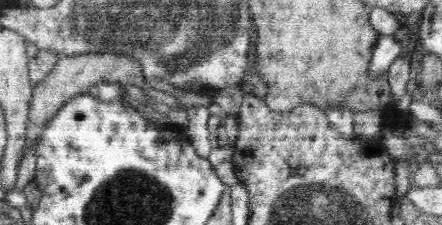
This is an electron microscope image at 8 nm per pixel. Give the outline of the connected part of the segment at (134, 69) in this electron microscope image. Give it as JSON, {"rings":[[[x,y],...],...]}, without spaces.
{"rings":[[[82,53],[82,55],[64,55],[56,62],[54,69],[32,89],[29,99],[29,120],[26,132],[25,149],[38,143],[44,133],[46,124],[58,113],[58,110],[70,99],[88,94],[92,85],[102,82],[119,82],[120,84],[143,87],[141,67],[137,61],[127,55],[117,53]]]}

